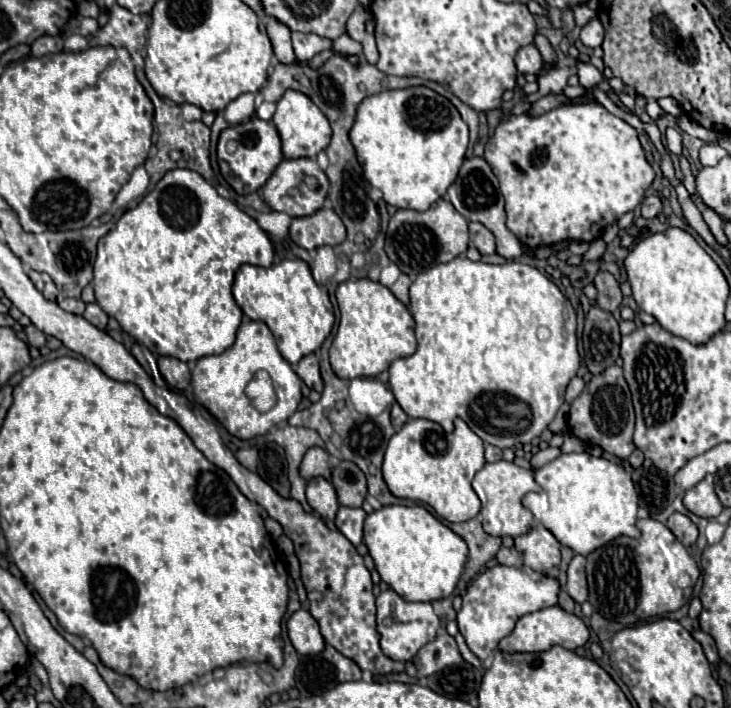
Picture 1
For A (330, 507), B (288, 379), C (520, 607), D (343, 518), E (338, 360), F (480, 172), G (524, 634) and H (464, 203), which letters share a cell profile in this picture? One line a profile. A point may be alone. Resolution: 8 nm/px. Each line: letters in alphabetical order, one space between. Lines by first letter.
A
B
C
D
E
F H
G

